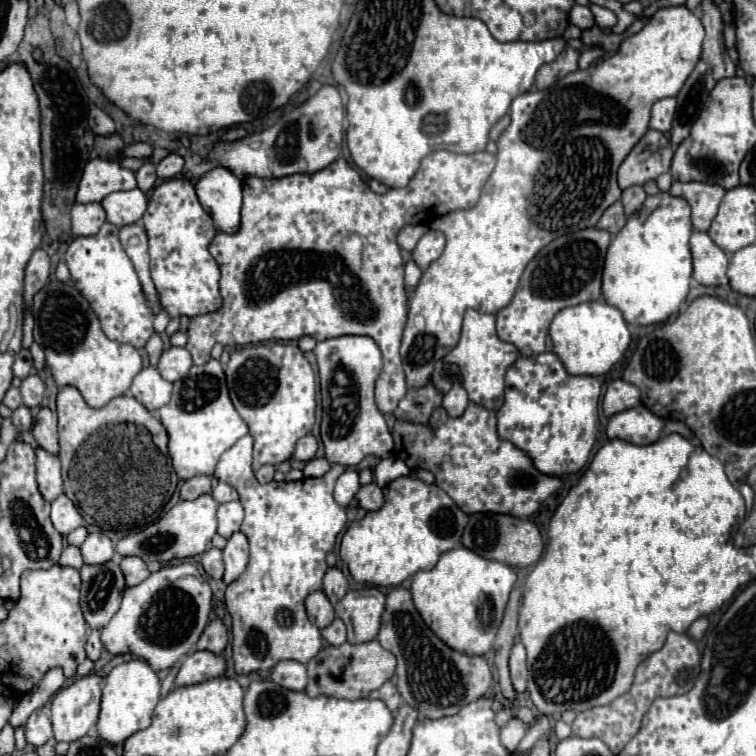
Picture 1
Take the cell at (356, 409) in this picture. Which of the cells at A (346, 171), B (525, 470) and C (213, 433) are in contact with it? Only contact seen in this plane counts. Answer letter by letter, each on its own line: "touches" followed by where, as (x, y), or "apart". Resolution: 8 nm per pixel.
A: touches (381, 358)
B: touches (394, 441)
C: apart

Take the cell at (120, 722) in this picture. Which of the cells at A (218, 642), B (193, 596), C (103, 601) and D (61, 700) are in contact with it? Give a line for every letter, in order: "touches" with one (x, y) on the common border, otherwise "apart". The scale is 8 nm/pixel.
A: apart
B: touches (145, 661)
C: apart
D: touches (99, 703)

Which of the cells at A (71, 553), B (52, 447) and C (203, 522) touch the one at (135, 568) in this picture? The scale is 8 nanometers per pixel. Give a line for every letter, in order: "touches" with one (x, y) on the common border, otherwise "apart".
A: apart
B: apart
C: touches (134, 556)

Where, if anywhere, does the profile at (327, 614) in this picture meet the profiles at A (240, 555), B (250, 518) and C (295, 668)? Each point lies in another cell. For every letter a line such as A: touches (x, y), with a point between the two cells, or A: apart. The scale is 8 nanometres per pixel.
A: apart
B: touches (307, 613)
C: apart

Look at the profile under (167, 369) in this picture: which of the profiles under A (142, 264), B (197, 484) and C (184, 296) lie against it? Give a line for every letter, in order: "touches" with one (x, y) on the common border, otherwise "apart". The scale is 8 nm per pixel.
A: apart
B: apart
C: apart

